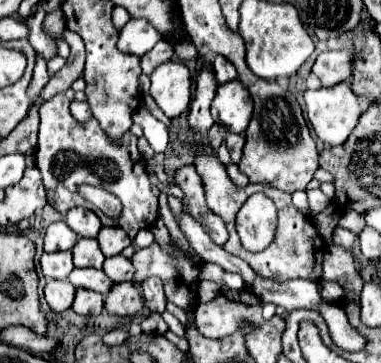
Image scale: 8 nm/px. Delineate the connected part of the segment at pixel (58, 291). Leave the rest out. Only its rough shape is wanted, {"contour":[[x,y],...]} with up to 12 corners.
{"contour":[[49,281],[45,299],[55,313],[67,311],[75,287],[65,281]]}

